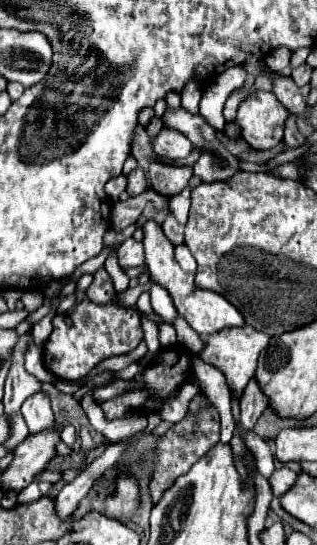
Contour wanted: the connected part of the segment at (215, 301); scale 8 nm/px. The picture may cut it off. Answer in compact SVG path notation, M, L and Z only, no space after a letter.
M147 222L143 226L143 232L145 232L145 238L143 238L143 246L145 246L145 264L149 266L149 272L151 272L151 280L159 286L163 286L177 312L187 320L187 324L201 336L209 336L209 334L215 334L217 330L223 330L223 328L231 328L231 326L243 326L245 320L241 318L241 314L237 312L237 308L233 308L221 294L213 292L213 290L201 290L195 286L193 282L193 274L187 274L181 270L181 266L177 264L175 256L173 256L173 244L165 238L161 226L157 222Z

